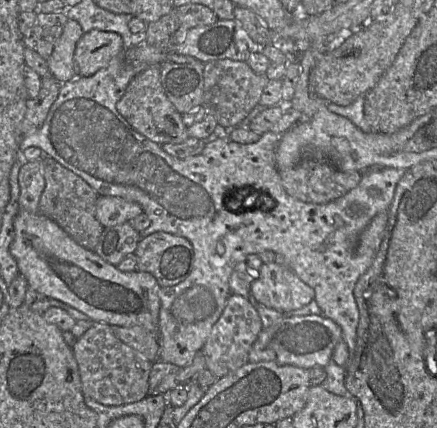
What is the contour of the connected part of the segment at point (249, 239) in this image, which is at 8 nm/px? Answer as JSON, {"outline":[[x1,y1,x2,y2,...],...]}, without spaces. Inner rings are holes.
{"outline":[[122,55,113,58,109,65,100,69,89,77,77,76,75,79,63,82,57,99,52,104,43,124,24,136,19,148,22,152,28,147,37,147,47,155,55,159,65,168,82,178,99,196,119,197,129,202,139,204,143,213,149,218,150,225,144,231,139,232,144,238,152,233,162,231,187,239,193,247,193,263,189,275,177,285,161,287,159,289,160,309,158,315,158,359,163,362,177,366,188,366,196,353,201,350,208,338,213,325,219,319,226,301,230,296,229,278,235,266,243,261,250,254,259,254,263,251,272,251,282,258,282,264,290,268,304,283,310,286,314,292,314,300,318,304,321,314,335,321,342,330,342,339,346,342,350,355,353,354,356,346,356,330,359,322,359,310,354,297,354,288,358,279,369,269,373,262,373,257,360,255,356,251,361,232,369,225,371,220,380,212,388,211,393,201,395,189,399,180,403,177,406,169,394,168,373,168,363,172,360,183,344,196,325,204,313,204,300,201,285,191,279,175,275,161,275,148,282,134,269,131,263,134,260,139,251,144,240,144,227,139,215,139,205,145,203,151,193,157,178,159,167,154,160,145,138,133,126,119,117,111,116,104,125,93,130,81,139,73,147,69,146,64,128,65,124,62]]}

